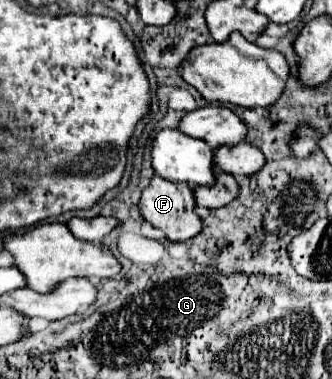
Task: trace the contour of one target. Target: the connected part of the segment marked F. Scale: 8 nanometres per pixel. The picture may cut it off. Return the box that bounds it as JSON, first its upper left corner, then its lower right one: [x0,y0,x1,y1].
[139,176,203,242]

